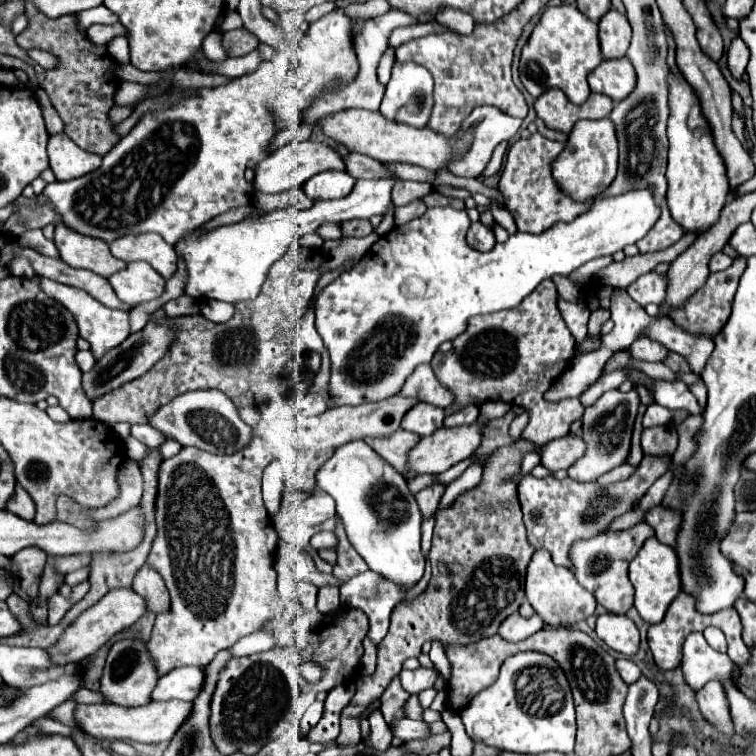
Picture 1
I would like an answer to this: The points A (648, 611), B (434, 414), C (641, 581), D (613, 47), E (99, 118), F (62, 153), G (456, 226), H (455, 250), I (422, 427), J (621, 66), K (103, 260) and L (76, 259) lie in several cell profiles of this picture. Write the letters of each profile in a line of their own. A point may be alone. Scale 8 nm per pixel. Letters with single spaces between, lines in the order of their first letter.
A C
B I
D
E
F
G H
J
K L

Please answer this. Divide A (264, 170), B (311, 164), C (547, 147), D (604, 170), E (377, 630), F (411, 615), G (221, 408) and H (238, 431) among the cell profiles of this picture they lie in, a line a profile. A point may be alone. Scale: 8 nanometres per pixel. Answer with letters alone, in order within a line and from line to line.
A B
C
D
E
F
G H

